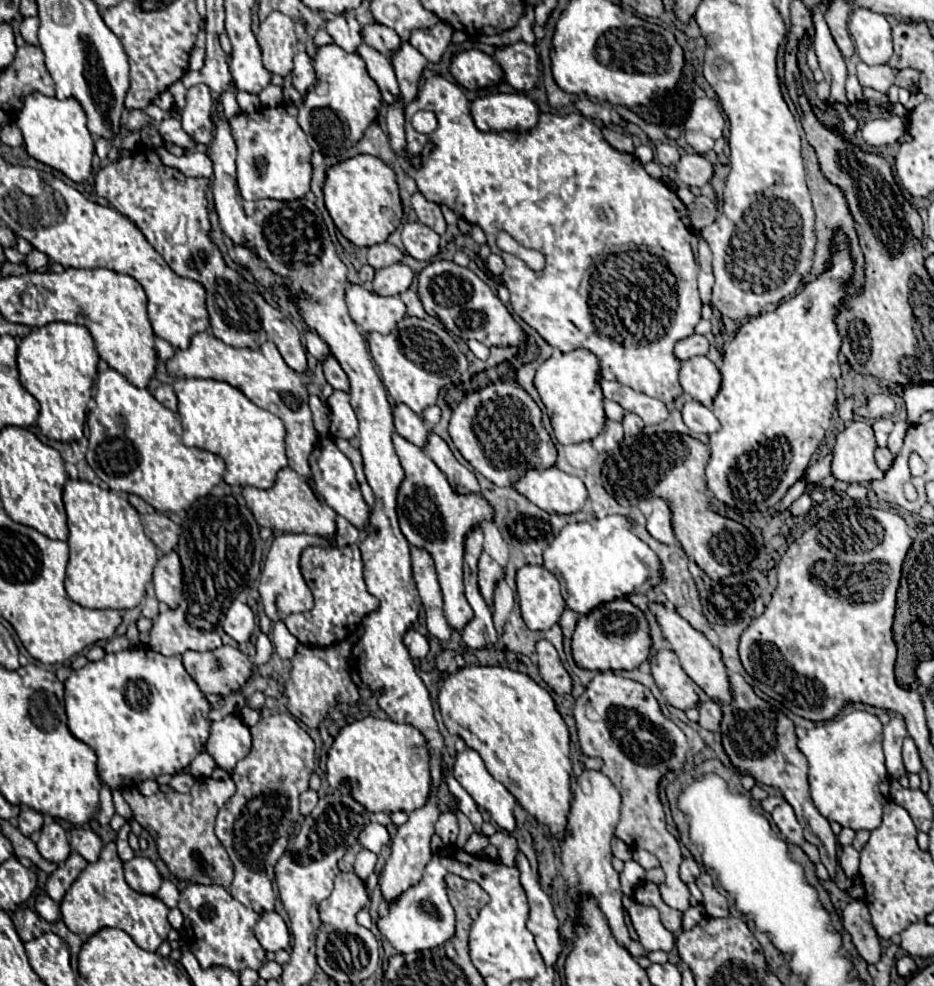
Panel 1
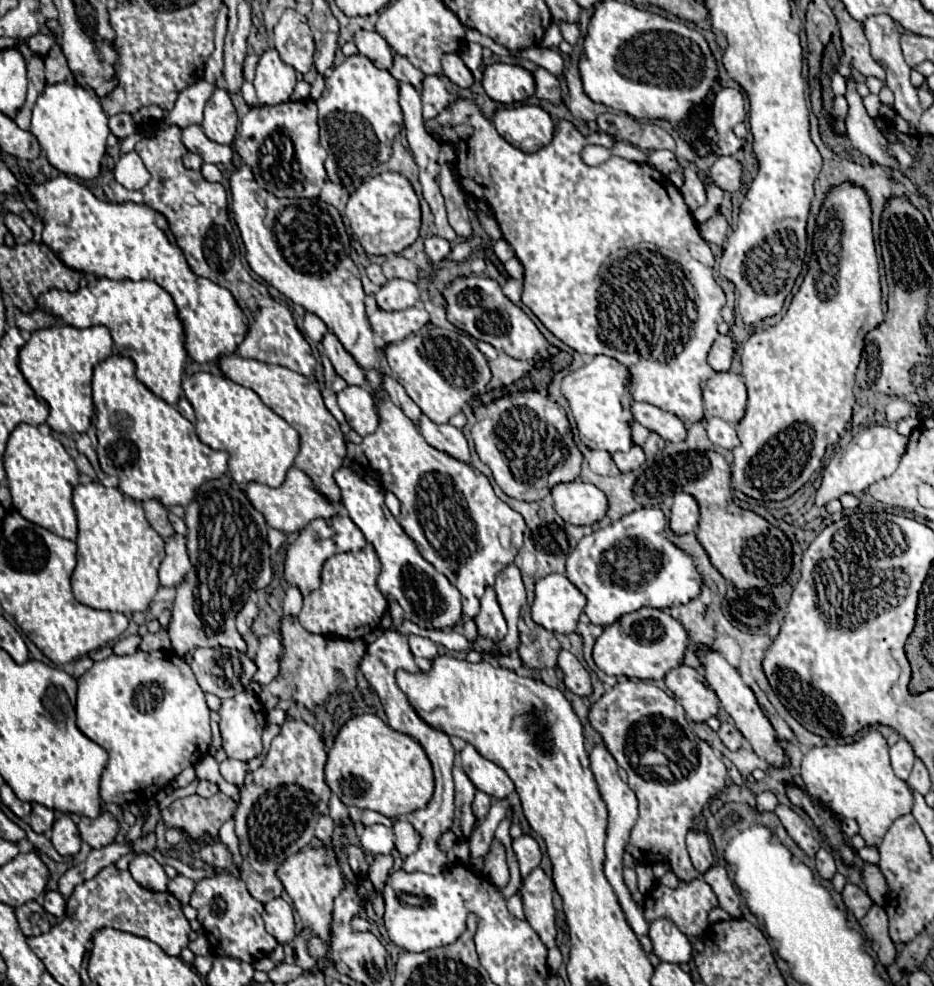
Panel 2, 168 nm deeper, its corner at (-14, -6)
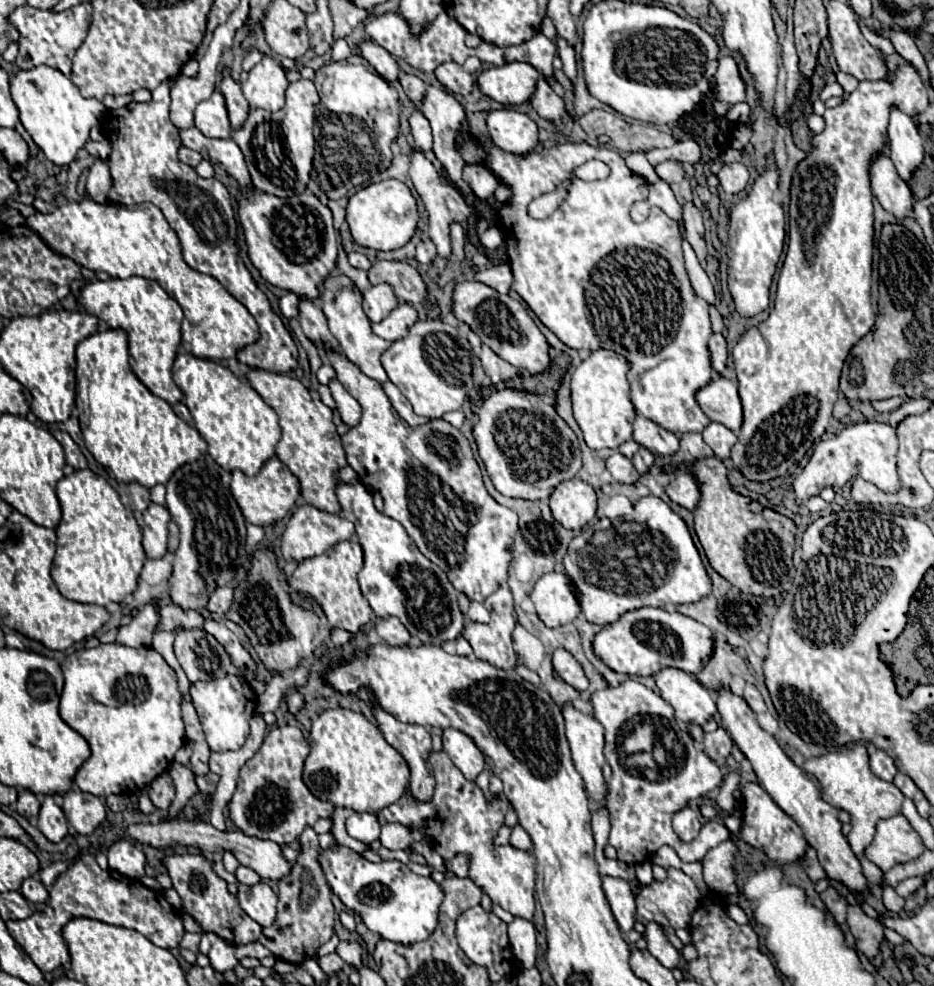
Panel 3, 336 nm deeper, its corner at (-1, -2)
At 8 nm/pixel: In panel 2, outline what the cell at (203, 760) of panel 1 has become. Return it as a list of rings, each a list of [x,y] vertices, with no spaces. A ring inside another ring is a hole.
[[[225,759],[221,765],[221,775],[225,781],[233,783],[233,785],[241,785],[243,777],[247,773],[247,763],[237,761],[237,759]]]

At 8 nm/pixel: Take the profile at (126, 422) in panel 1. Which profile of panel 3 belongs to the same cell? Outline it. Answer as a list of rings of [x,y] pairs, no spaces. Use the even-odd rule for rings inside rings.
[[[124,329],[96,331],[76,347],[76,375],[88,377],[86,405],[76,399],[80,411],[80,429],[86,449],[120,483],[138,481],[144,487],[166,483],[170,475],[188,461],[206,453],[206,441],[184,423],[172,407],[148,391],[134,375],[128,357],[128,335]]]

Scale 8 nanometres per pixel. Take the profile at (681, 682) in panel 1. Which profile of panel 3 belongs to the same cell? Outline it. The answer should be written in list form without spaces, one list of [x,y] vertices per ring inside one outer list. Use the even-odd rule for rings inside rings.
[[[672,667],[662,669],[656,675],[656,685],[662,699],[672,705],[678,721],[704,725],[718,713],[710,691],[690,673]]]

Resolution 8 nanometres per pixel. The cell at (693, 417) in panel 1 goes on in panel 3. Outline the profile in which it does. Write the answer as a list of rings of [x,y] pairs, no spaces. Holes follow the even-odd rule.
[[[710,423],[704,431],[702,431],[704,441],[712,447],[714,455],[720,457],[722,461],[730,459],[730,449],[734,447],[734,443],[738,441],[738,437],[724,425],[720,423]]]

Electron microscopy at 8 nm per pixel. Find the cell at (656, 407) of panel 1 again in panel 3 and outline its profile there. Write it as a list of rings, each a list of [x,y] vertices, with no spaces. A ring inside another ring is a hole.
[[[640,415],[634,421],[634,441],[658,457],[668,457],[678,451],[678,437],[674,433]]]

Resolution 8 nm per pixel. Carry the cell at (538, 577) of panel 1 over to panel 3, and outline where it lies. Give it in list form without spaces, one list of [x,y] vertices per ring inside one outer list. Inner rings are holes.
[[[554,571],[542,575],[536,581],[530,599],[536,605],[536,613],[546,627],[568,625],[580,615],[580,603],[574,585],[564,573]]]

